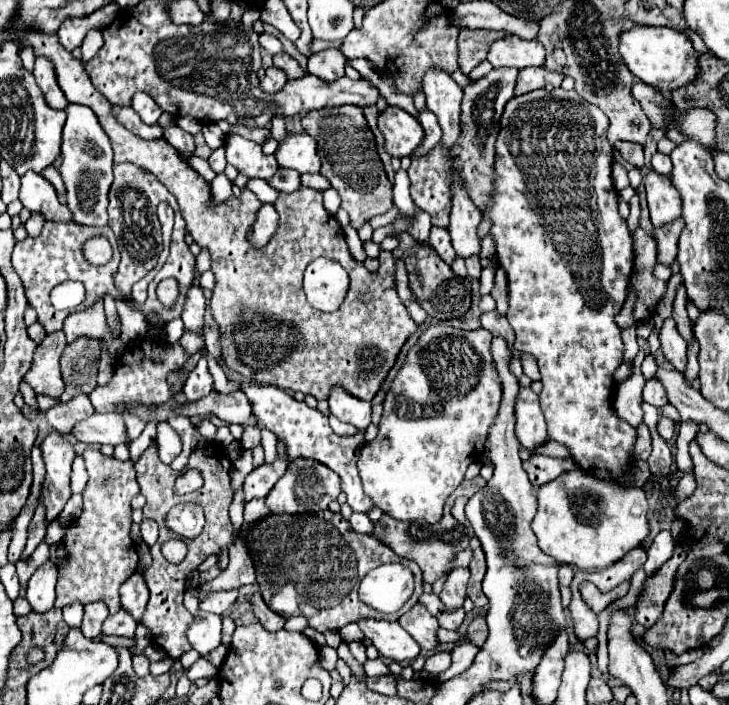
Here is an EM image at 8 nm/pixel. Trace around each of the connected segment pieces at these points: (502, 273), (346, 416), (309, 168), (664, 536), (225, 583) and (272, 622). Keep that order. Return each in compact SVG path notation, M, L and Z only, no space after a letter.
M503 267L497 269L495 287L493 287L491 295L497 301L497 313L503 313L505 315L507 309L509 309L509 287L507 287L507 271Z
M335 387L329 395L331 413L345 423L355 425L359 431L365 431L371 425L371 403L359 401L357 397L345 393L343 389Z
M307 133L287 135L283 141L279 141L275 159L279 161L279 167L289 167L299 173L317 173L321 169L317 143Z
M661 531L661 533L653 539L651 547L647 549L647 561L645 561L645 565L643 565L647 577L653 577L653 573L659 571L659 567L661 567L667 559L671 559L671 555L673 555L673 551L675 551L675 545L677 545L677 541L675 541L675 537L673 537L669 531Z
M239 539L229 547L229 567L217 579L199 587L199 595L219 591L219 589L237 589L241 585L255 583L255 565L251 561L245 539Z
M259 593L253 595L251 605L253 605L253 613L255 613L255 617L261 621L261 625L263 625L267 631L279 631L279 629L283 629L283 625L285 625L285 617L277 615L275 611L271 611L271 609L265 605L265 601L261 599Z

